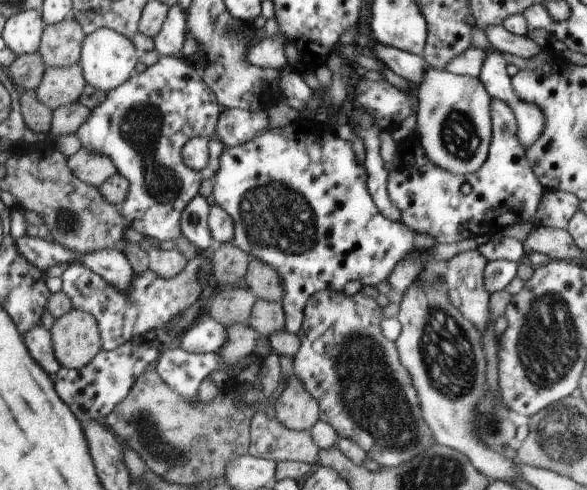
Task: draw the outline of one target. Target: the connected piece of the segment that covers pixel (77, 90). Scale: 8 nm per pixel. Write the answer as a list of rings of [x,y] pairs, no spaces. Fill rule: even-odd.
[[[82,64],[52,66],[44,74],[37,96],[42,103],[55,110],[80,101],[88,84]]]

